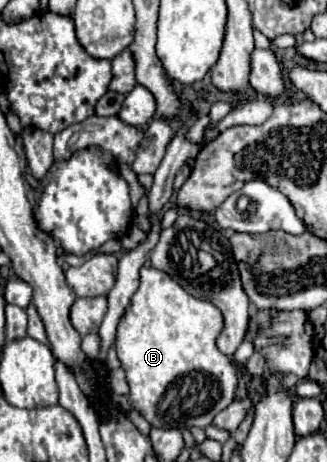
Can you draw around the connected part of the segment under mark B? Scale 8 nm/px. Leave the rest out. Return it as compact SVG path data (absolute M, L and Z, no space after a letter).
M154 267L140 269L140 287L132 295L130 305L118 321L116 333L116 351L126 371L130 385L130 397L112 395L112 407L128 411L128 405L138 409L142 417L154 427L208 427L216 413L226 409L236 399L238 375L236 363L232 357L226 357L218 345L218 333L222 333L222 313L210 301L190 297L168 273L162 273Z

